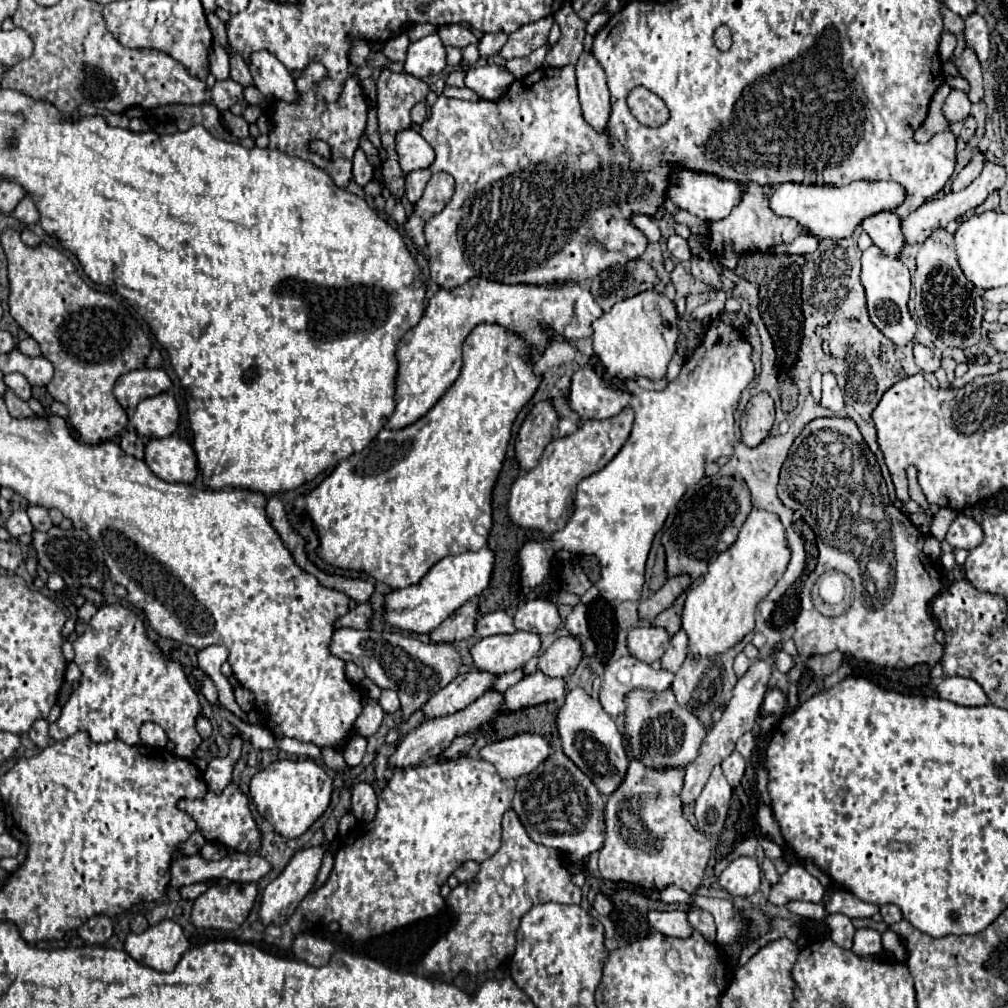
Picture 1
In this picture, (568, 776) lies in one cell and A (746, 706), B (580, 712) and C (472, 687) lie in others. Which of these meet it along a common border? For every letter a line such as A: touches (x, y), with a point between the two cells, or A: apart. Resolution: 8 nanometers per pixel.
A: apart
B: touches (582, 771)
C: apart

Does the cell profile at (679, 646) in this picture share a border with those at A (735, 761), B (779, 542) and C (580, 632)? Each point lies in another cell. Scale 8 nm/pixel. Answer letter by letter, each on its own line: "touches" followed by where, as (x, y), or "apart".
A: apart
B: touches (687, 640)
C: apart

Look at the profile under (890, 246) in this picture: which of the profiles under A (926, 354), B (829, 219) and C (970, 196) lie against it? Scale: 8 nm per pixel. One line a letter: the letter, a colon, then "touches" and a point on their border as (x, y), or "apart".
A: apart
B: touches (875, 213)
C: touches (901, 232)

